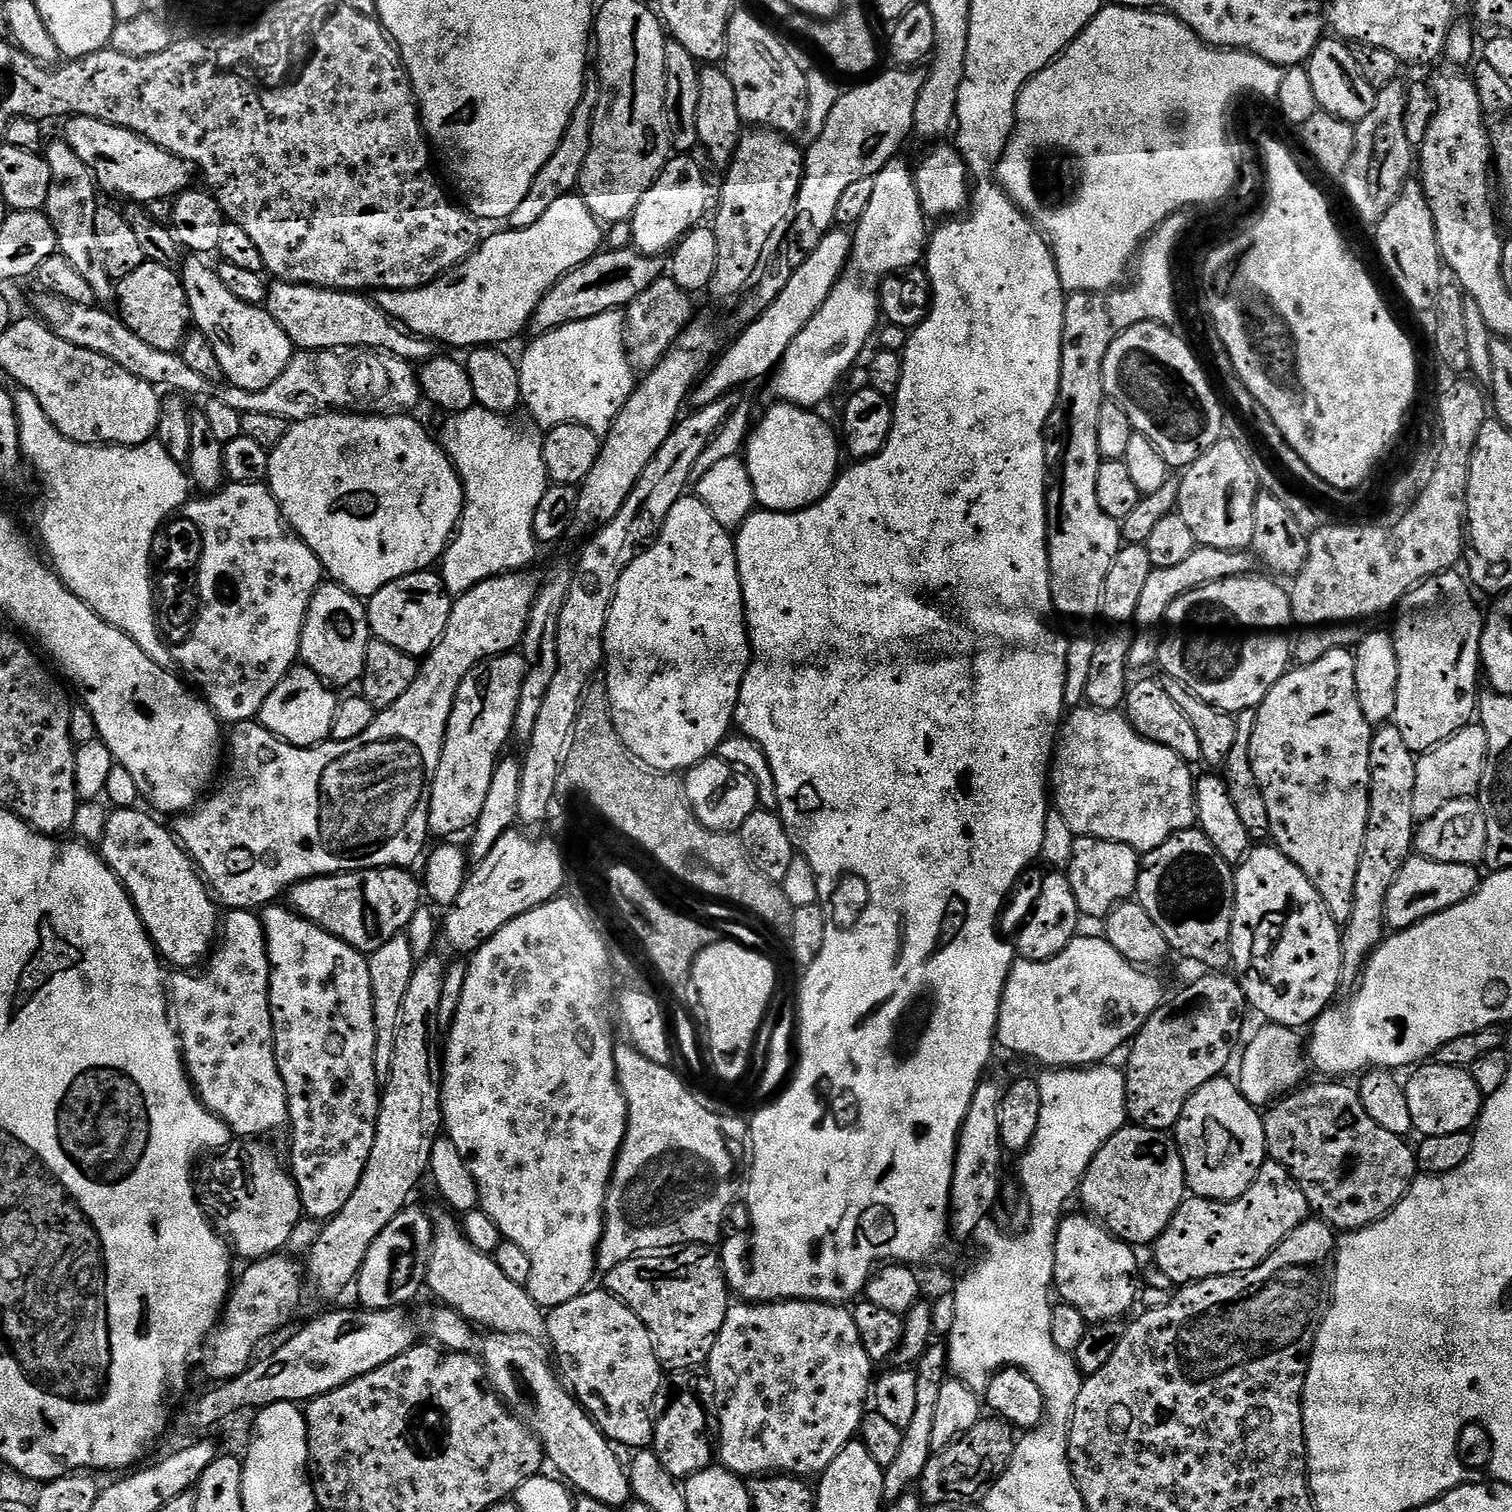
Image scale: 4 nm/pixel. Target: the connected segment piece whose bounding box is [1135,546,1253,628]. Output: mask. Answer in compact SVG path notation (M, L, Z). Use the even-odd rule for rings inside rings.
M1197 546L1190 558L1182 558L1178 566L1153 568L1146 586L1142 589L1142 599L1138 601L1135 623L1144 628L1152 628L1156 623L1163 621L1168 614L1168 607L1174 598L1189 592L1191 588L1201 588L1215 580L1225 580L1231 576L1243 576L1251 573L1253 557L1247 551L1223 552L1214 548L1201 548Z

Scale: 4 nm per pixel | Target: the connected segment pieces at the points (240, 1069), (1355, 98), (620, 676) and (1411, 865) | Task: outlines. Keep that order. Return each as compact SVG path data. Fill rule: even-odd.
M240 906L223 917L222 939L199 970L176 970L167 981L170 1012L180 1033L184 1066L197 1096L214 1116L227 1122L240 1138L264 1138L288 1124L288 1095L278 1070L274 1026L270 1014L270 966L264 922L255 911Z
M1339 38L1321 39L1320 45L1306 61L1310 74L1310 83L1314 86L1314 98L1319 111L1328 112L1334 118L1346 121L1347 124L1357 125L1370 110L1374 110L1377 88L1366 82L1362 70L1358 70L1358 62L1354 62L1351 47Z
M685 494L681 500L674 502L674 510L666 518L656 543L644 549L630 562L618 582L614 602L604 631L604 664L608 668L608 703L612 706L612 721L626 746L646 766L656 768L659 772L683 773L698 762L715 753L716 747L729 735L736 718L736 703L740 697L740 687L748 666L752 663L752 646L748 638L748 618L744 614L744 595L740 581L740 567L736 557L737 541L732 540L733 533L720 525L718 518L695 495Z
M1419 854L1409 856L1402 870L1398 870L1398 878L1394 878L1390 894L1386 894L1387 927L1392 930L1408 928L1412 924L1417 924L1419 920L1450 910L1450 906L1458 906L1458 902L1476 893L1482 879L1480 871L1475 864L1434 862Z

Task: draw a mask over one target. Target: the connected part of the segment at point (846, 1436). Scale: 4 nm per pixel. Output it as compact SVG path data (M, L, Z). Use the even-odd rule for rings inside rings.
M820 1300L733 1303L726 1314L726 1322L722 1322L722 1330L714 1342L712 1352L707 1358L707 1368L710 1387L718 1401L716 1408L716 1417L720 1419L718 1460L723 1467L731 1469L741 1478L755 1478L765 1474L791 1474L801 1478L819 1477L830 1466L830 1462L834 1462L834 1458L842 1454L844 1447L857 1439L866 1415L864 1403L867 1400L869 1403L870 1393L874 1388L874 1371L872 1372L874 1362L870 1354L866 1354L866 1346L862 1346L862 1334L858 1334L858 1322L854 1322L852 1308L843 1304L824 1304Z

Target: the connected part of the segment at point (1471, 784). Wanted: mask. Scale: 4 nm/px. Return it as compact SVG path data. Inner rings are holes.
M1469 722L1462 730L1446 738L1446 742L1423 753L1416 761L1414 778L1414 814L1417 821L1428 820L1438 814L1446 802L1475 797L1480 791L1487 753L1486 730L1478 722Z

